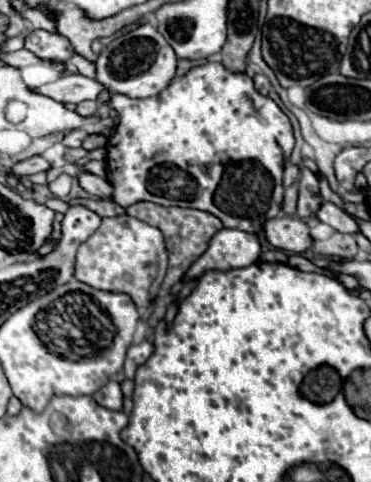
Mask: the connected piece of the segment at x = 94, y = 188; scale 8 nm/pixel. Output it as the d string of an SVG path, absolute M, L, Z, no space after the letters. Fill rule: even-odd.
M82 171L78 173L78 183L84 191L88 191L90 195L96 195L100 199L110 199L112 197L112 187L106 179L100 179L88 171Z

